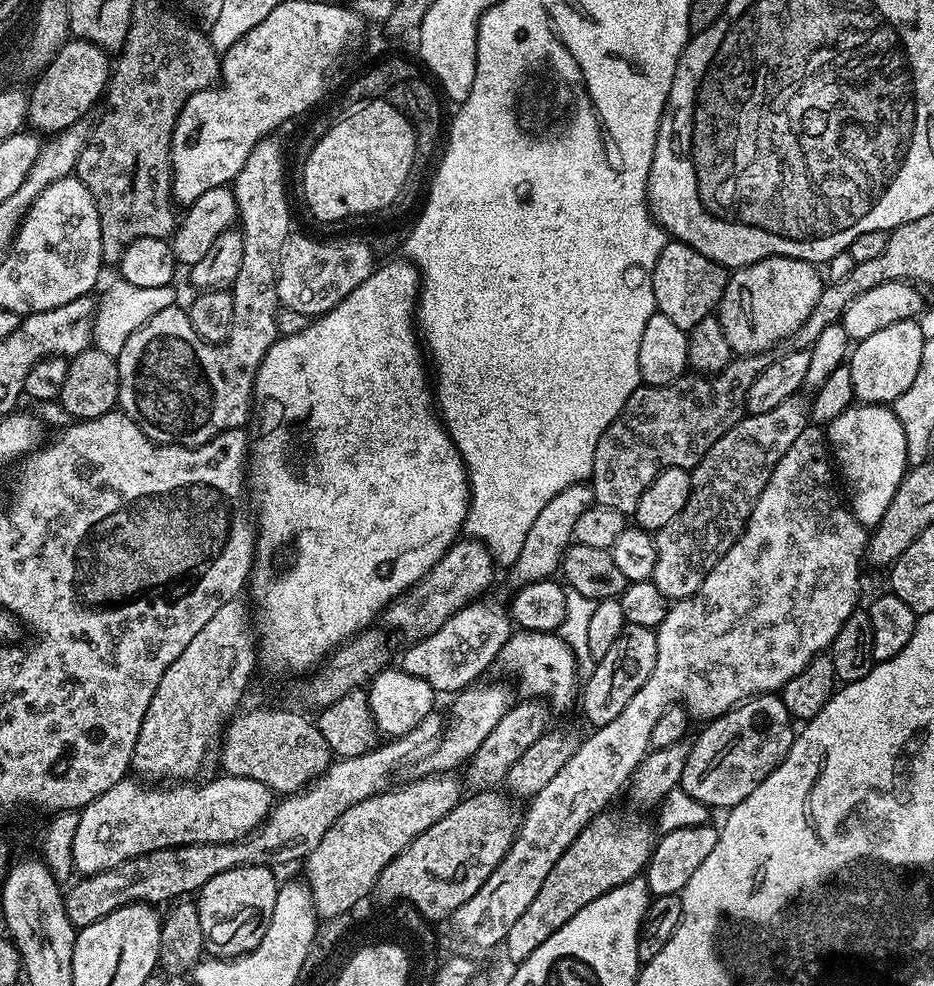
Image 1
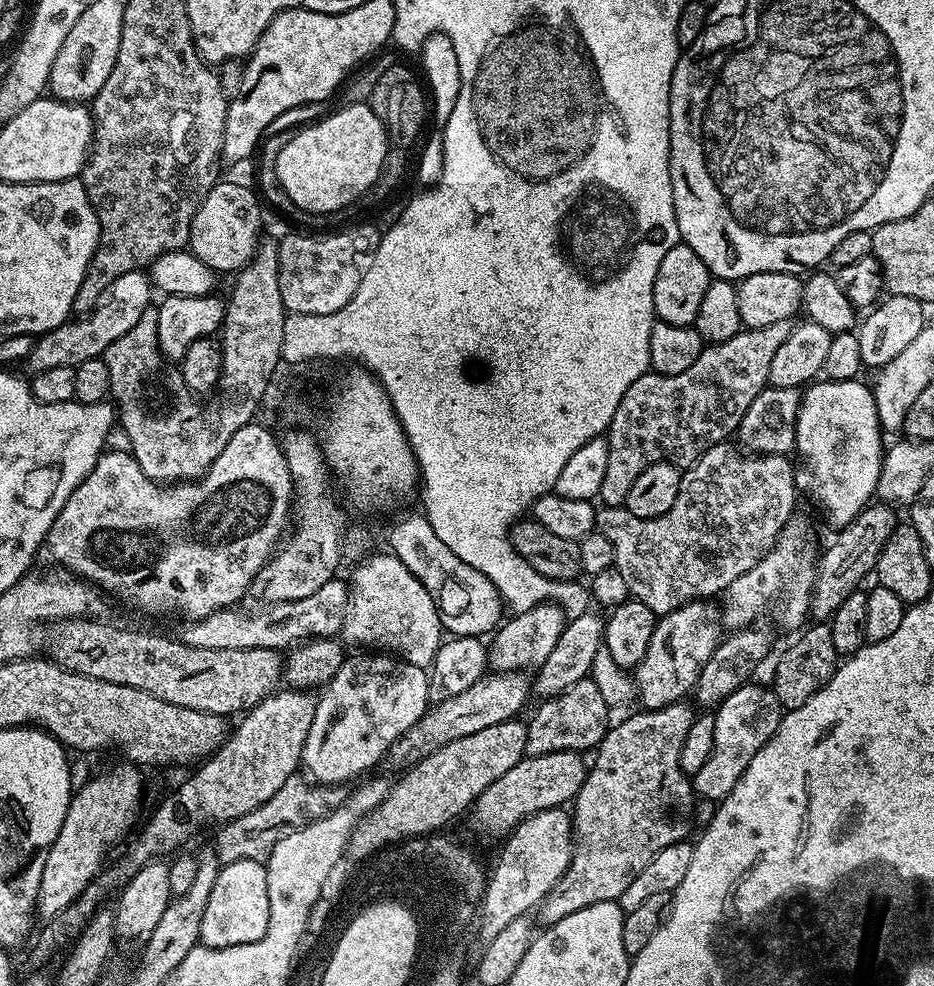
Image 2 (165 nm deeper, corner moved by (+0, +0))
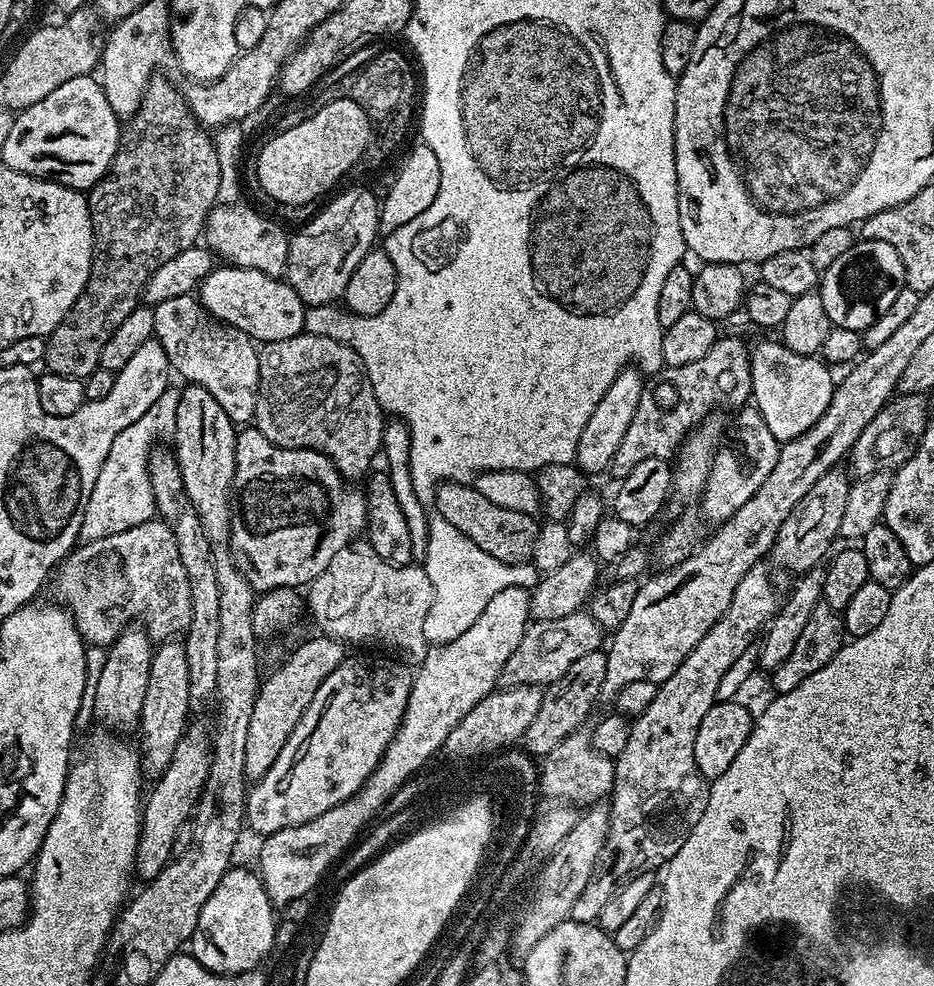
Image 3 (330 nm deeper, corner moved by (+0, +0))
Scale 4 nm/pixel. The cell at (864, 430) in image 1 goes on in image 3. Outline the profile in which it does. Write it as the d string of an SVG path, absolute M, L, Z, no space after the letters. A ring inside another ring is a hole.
M779 339L764 340L757 348L751 349L752 357L752 394L754 406L762 414L770 434L781 442L787 442L806 434L818 418L830 406L834 379L829 365L816 356L794 354Z

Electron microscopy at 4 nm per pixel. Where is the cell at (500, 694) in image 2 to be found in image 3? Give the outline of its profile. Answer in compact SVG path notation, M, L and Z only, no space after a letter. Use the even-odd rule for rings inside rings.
M579 610L562 618L552 618L550 621L533 619L524 631L522 642L518 642L518 650L510 654L506 666L500 675L500 684L506 688L534 684L547 686L553 684L582 654L601 651L600 635L602 629L593 618L591 611Z

